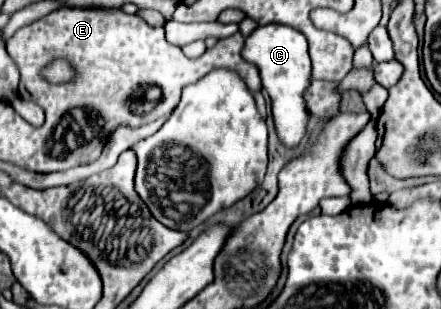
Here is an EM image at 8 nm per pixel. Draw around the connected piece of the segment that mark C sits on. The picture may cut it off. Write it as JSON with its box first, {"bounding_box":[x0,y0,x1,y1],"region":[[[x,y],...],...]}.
{"bounding_box":[244,24,310,146],"region":[[[286,24],[258,26],[244,42],[244,60],[258,64],[262,86],[272,98],[272,114],[276,118],[276,132],[286,146],[296,146],[306,130],[308,110],[304,104],[304,88],[310,84],[310,56],[308,42],[302,32]]]}

